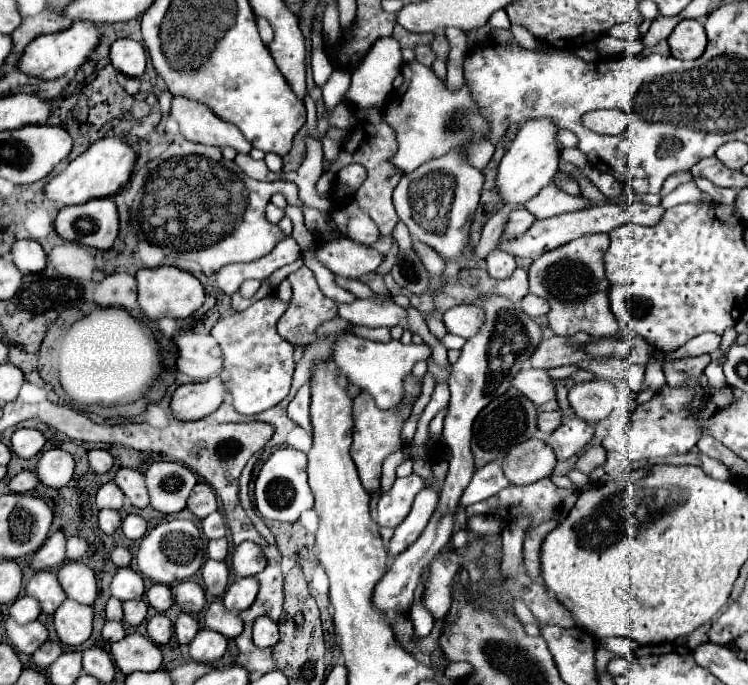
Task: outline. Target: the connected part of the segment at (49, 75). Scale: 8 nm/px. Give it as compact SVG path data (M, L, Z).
M75 21L69 29L59 31L55 35L41 35L39 39L31 41L27 45L27 51L23 53L19 67L23 73L39 77L39 79L55 79L55 77L63 77L67 73L77 71L93 53L95 45L99 45L101 41L101 29L95 23L87 23L87 21Z

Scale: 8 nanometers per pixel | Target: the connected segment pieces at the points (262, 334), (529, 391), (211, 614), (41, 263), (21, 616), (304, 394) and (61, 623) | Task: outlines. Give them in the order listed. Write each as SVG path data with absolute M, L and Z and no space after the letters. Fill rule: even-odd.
M273 295L253 303L249 309L235 313L227 319L221 319L213 329L211 335L223 349L225 359L225 375L231 381L233 389L233 407L243 415L257 415L281 403L291 387L295 359L291 343L279 337L277 333L277 319L285 313L287 303L275 301Z
M523 369L515 379L511 381L515 389L519 389L527 399L535 403L535 407L541 407L545 401L555 399L555 387L551 385L551 379L545 369Z
M215 601L207 607L205 625L211 631L217 631L217 633L225 635L227 639L235 639L243 631L243 621L239 619L239 613L225 609L225 605L221 601Z
M21 239L11 249L13 263L19 267L21 273L39 273L47 265L47 253L43 247L33 239Z
M21 595L15 599L15 603L9 609L9 615L17 621L17 623L29 623L35 621L41 611L39 611L39 603L35 603L35 599L31 599L29 595Z
M309 383L303 385L297 395L293 397L293 401L289 403L289 409L287 409L287 415L297 423L301 425L303 429L307 429L311 433L311 421L309 421L309 403L311 403L311 393L309 393Z
M65 599L65 603L61 603L61 607L53 615L53 625L63 645L77 647L91 637L93 607L75 603L73 599Z

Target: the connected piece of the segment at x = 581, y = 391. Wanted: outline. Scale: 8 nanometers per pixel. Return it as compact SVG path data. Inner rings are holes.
M607 381L579 383L569 391L569 403L579 419L595 425L615 409L615 393L615 387Z

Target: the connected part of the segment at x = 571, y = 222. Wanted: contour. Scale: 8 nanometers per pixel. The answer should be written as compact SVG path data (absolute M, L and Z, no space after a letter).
M605 203L605 205L597 205L597 207L590 207L575 213L563 213L563 215L555 215L549 219L541 219L535 221L531 225L531 229L513 241L503 241L497 245L497 249L507 251L515 257L537 257L545 251L551 251L559 245L565 245L577 237L581 237L583 233L591 235L591 233L609 233L619 225L625 223L637 223L637 225L645 225L645 227L653 227L655 223L659 223L659 219L663 219L663 207L653 207L646 203Z

